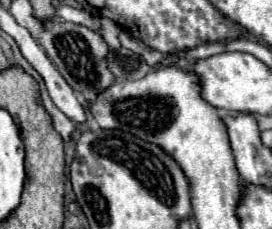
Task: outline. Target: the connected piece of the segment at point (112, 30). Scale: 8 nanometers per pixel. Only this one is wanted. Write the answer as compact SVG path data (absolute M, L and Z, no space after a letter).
M102 18L100 22L102 22L102 30L100 30L100 34L104 36L104 40L106 40L114 50L118 50L118 48L120 48L118 34L122 32L120 26L118 26L114 20L110 20L110 18Z

